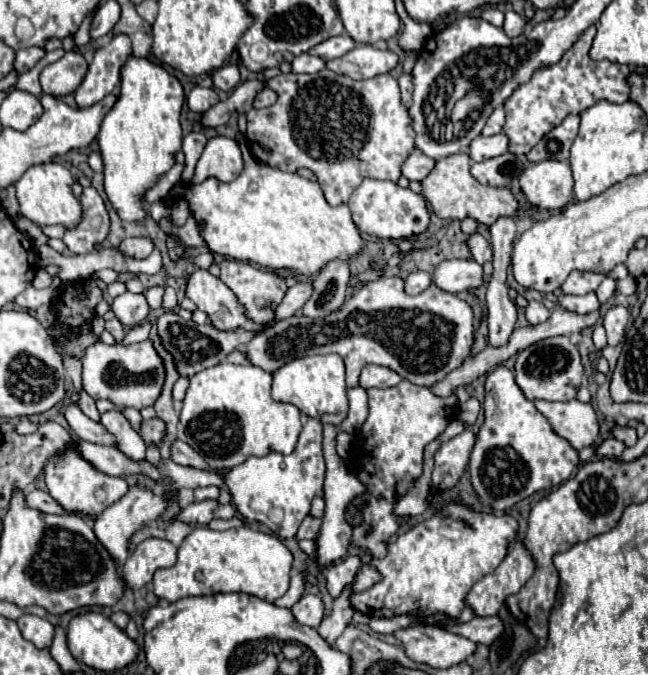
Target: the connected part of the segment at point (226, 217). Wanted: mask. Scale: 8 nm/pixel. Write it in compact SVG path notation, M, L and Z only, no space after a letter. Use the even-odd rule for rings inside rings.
M238 132L235 139L242 152L244 167L243 172L233 182L223 184L223 182L211 178L197 186L177 184L171 190L171 196L167 196L167 204L173 204L177 198L187 198L189 208L195 214L195 220L207 222L207 228L201 232L201 236L207 242L211 252L225 256L225 258L233 258L233 260L253 262L253 264L259 264L259 266L271 268L271 270L289 268L301 276L315 276L331 260L337 260L337 258L351 260L353 256L357 256L363 250L365 240L363 240L357 224L353 222L353 216L351 216L351 210L347 204L331 206L325 200L323 190L317 182L305 180L299 174L281 172L281 170L259 164L253 158L246 138Z

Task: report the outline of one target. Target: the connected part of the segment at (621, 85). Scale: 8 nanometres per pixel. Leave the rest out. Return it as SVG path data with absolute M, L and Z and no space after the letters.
M589 26L583 36L563 54L563 58L553 64L551 68L541 68L535 76L521 84L505 104L507 122L503 132L511 140L513 154L529 154L529 150L547 134L567 114L581 114L583 110L591 108L593 104L607 100L613 104L623 104L629 100L629 66L611 64L611 62L595 62L589 58L589 50L593 46L593 38L597 34L595 26Z

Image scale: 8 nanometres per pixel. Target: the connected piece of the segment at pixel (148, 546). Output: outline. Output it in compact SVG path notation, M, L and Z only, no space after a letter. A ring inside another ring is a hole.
M147 538L127 558L123 566L123 580L131 588L143 588L153 580L159 568L169 568L177 562L177 546L169 540Z

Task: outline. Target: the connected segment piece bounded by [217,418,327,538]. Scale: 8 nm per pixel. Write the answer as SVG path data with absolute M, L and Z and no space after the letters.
M315 418L305 420L299 434L299 442L293 454L283 456L279 452L269 452L267 456L249 456L243 464L233 468L219 468L235 508L251 522L267 526L279 538L293 538L299 524L309 514L311 500L323 496L325 480L325 458L323 458L323 424Z

